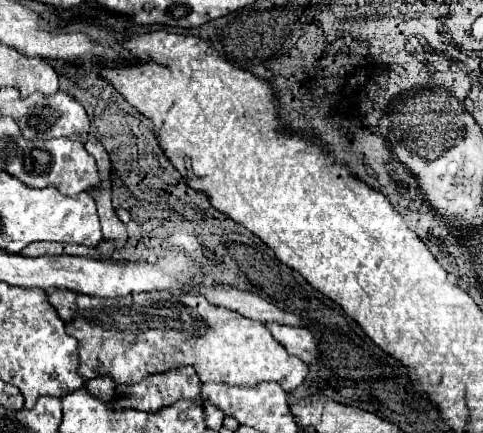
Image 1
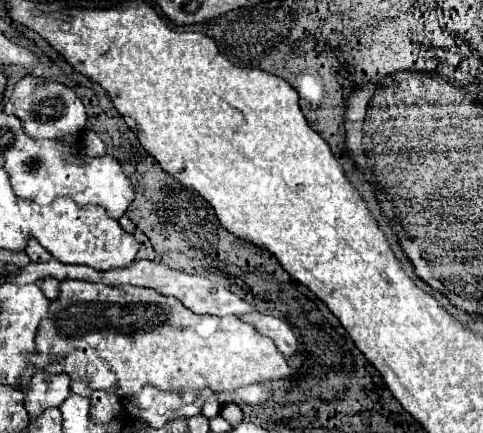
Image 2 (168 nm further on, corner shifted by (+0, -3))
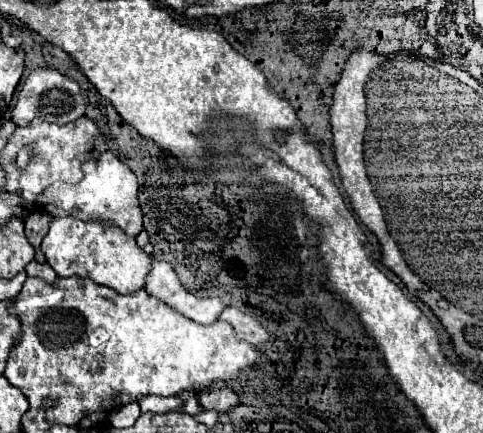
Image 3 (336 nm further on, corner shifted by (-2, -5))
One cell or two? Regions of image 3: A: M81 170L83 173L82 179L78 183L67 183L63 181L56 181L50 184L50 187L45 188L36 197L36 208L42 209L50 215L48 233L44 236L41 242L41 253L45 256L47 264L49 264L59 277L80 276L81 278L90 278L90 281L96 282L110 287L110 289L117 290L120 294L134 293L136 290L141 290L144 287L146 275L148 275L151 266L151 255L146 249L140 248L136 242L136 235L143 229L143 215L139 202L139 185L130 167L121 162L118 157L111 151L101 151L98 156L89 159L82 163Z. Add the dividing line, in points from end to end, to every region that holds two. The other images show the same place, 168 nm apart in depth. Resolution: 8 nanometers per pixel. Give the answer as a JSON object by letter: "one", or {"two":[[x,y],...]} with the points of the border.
{"A":{"two":[[51,217],[70,215],[80,217],[83,220],[102,218],[134,238]]}}

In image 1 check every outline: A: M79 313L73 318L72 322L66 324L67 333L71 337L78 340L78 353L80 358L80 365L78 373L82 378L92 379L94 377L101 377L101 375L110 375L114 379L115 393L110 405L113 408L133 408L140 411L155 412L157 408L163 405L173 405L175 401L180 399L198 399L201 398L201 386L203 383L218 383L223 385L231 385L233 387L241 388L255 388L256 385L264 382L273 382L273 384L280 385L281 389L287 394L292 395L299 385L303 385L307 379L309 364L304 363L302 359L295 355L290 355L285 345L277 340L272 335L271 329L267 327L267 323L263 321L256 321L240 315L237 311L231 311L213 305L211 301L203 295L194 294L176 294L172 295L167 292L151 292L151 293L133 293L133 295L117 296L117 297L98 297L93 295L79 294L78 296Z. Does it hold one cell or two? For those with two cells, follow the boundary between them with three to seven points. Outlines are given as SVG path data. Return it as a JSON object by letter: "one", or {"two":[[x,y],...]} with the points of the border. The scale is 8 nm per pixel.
{"A":{"two":[[116,383],[138,382],[147,374],[189,364],[202,384]]}}

